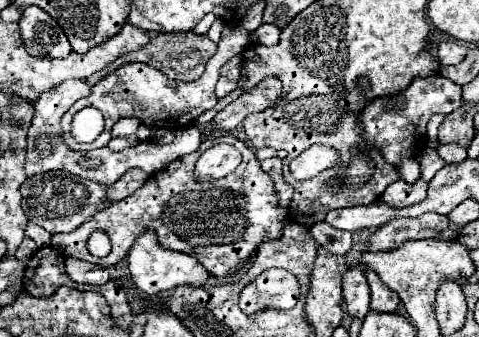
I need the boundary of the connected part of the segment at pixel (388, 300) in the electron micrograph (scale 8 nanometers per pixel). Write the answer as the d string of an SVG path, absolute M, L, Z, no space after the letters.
M366 270L366 278L372 290L372 310L374 312L396 312L400 298L398 294L394 294L390 288L386 288L382 284L382 280L378 278L378 274L374 274L374 270Z

